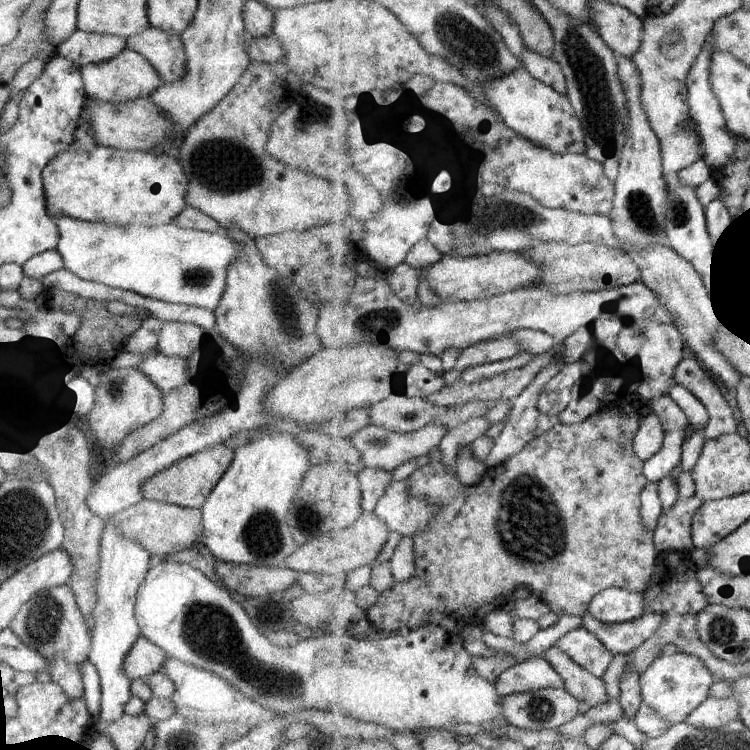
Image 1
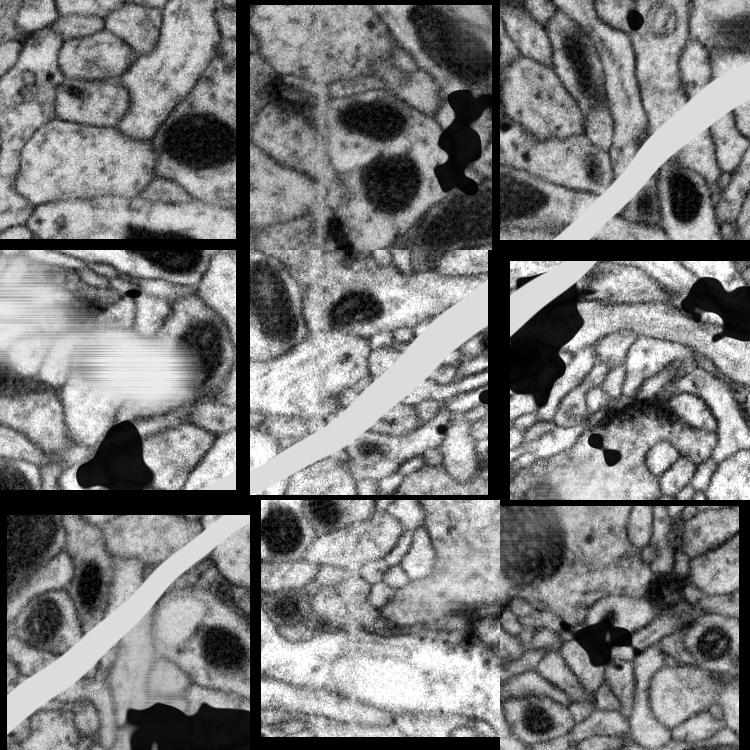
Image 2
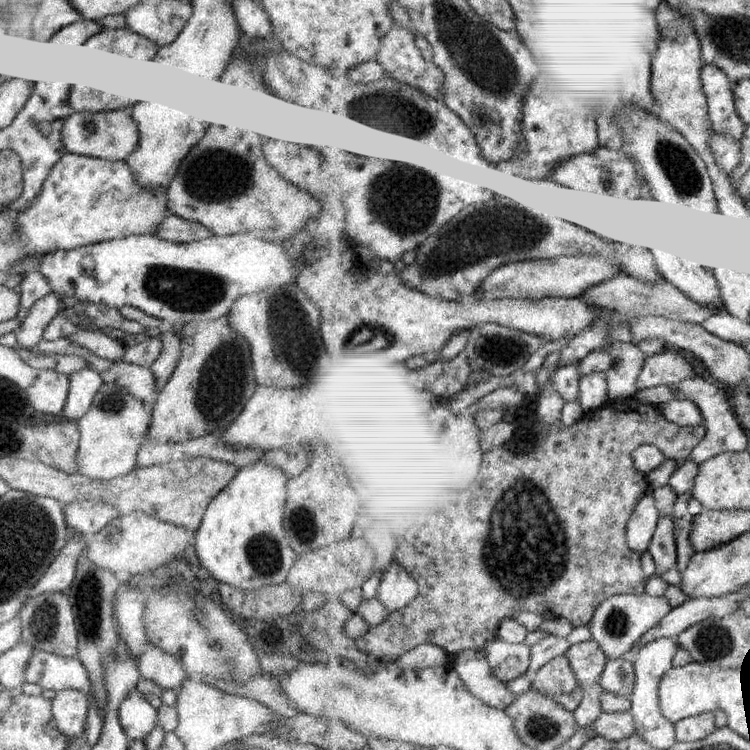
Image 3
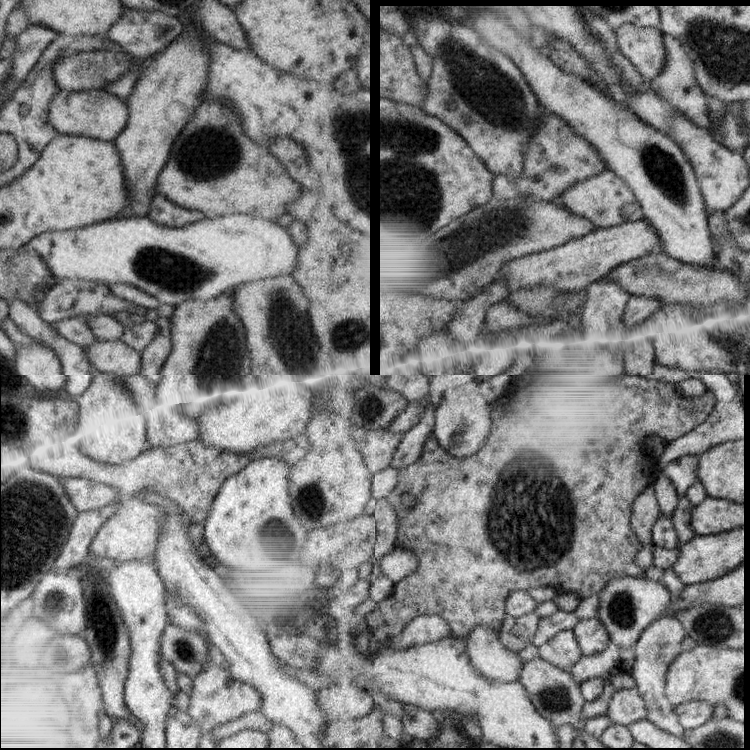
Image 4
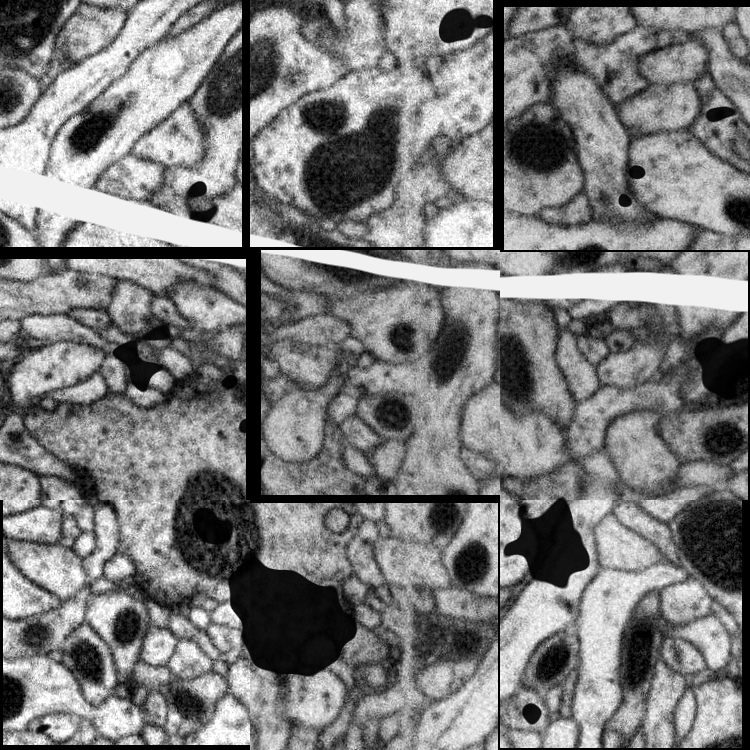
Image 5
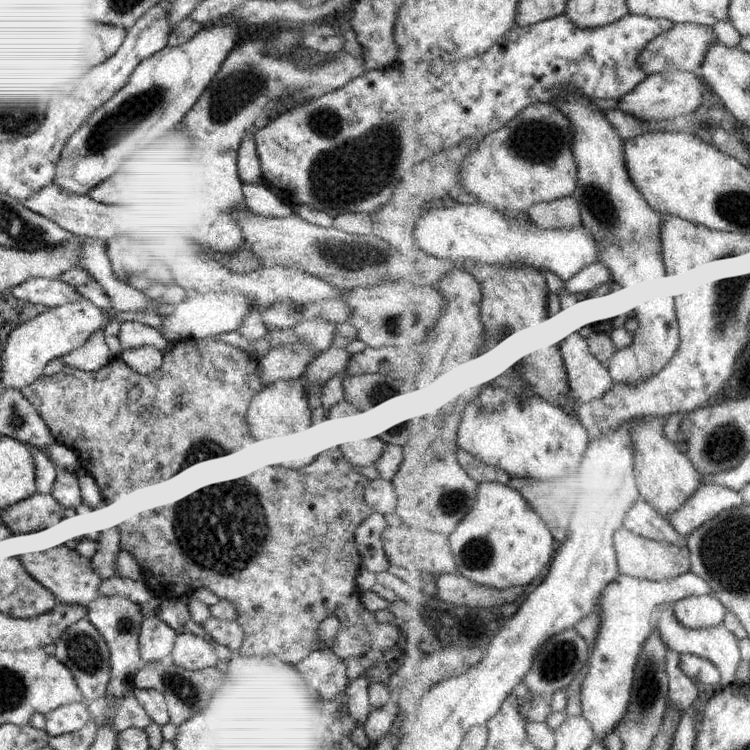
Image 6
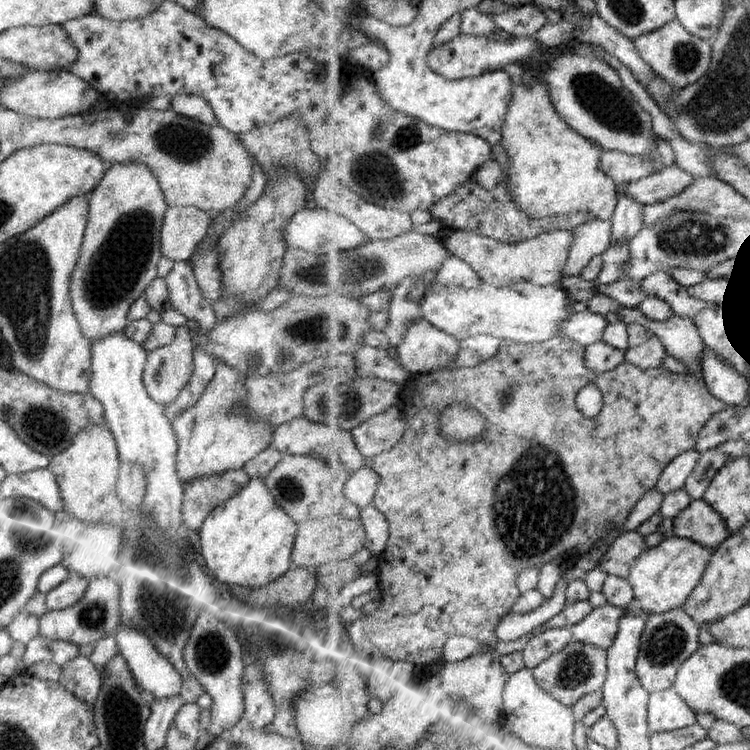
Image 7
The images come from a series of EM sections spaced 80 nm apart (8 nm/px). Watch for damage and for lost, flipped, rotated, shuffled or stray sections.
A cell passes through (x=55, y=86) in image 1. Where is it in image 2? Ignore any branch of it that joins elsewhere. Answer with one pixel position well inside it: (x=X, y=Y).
(x=23, y=99)

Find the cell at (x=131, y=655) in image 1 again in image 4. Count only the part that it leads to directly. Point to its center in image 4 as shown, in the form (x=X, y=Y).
(x=187, y=650)

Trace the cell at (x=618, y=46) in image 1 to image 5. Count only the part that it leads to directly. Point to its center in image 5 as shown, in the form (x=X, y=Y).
(x=89, y=29)

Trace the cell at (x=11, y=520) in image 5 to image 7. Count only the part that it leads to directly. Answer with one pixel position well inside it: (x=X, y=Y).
(x=700, y=523)

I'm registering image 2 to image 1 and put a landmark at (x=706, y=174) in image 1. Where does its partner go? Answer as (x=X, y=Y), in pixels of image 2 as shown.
(x=712, y=172)

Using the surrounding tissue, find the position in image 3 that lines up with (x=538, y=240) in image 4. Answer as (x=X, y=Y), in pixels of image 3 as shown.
(x=536, y=245)

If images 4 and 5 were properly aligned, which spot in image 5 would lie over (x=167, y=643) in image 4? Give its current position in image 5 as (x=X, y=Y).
(x=578, y=652)

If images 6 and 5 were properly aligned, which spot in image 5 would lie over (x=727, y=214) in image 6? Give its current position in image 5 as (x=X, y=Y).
(x=736, y=216)

